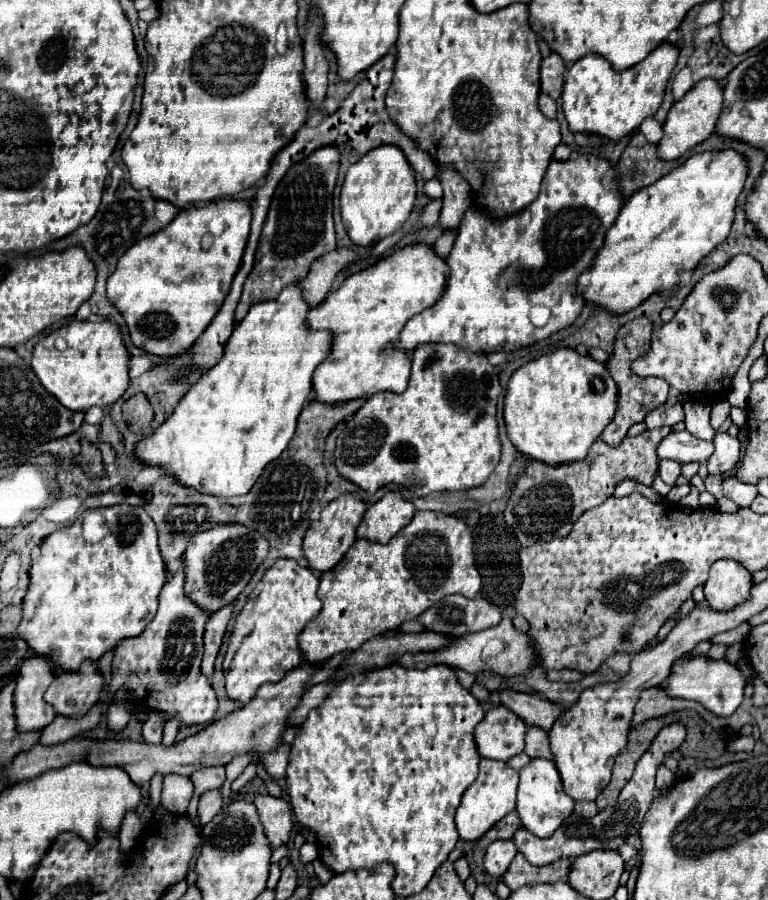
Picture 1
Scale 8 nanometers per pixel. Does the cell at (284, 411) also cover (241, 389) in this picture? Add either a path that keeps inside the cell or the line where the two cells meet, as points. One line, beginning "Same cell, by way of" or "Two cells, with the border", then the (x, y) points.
Same cell, by way of (276, 412)

